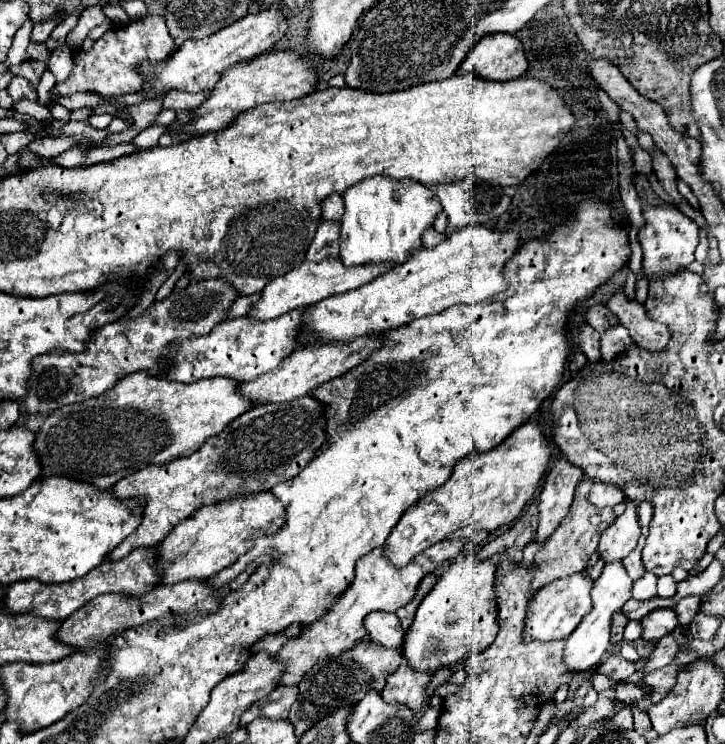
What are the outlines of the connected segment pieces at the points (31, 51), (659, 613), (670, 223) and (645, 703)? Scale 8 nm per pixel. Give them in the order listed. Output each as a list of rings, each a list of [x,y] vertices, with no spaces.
[[[30,42],[27,48],[29,59],[42,61],[47,65],[51,51],[48,50],[45,43]]]
[[[656,608],[642,618],[642,640],[660,640],[678,626],[678,616],[670,608]]]
[[[646,198],[644,204],[644,218],[646,224],[640,228],[638,242],[644,252],[644,274],[648,280],[662,278],[666,274],[676,274],[684,270],[688,264],[694,262],[694,250],[698,246],[698,226],[694,220],[678,212],[676,208],[668,206],[660,198]]]
[[[620,684],[616,688],[616,696],[622,704],[638,708],[642,712],[648,712],[648,708],[652,706],[652,698],[648,694],[644,694],[640,688],[636,688],[634,684]]]

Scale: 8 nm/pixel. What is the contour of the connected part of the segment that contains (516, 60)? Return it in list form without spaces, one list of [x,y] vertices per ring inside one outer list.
[[[492,34],[482,38],[470,52],[470,58],[474,64],[472,72],[486,80],[514,80],[528,68],[524,46],[512,34]]]

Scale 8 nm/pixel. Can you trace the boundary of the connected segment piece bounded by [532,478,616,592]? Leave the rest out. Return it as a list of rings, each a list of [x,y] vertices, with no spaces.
[[[582,480],[578,490],[576,490],[576,498],[574,504],[568,512],[568,516],[560,522],[560,526],[554,530],[554,534],[550,538],[546,538],[544,546],[536,552],[532,566],[538,566],[538,574],[534,574],[534,592],[540,590],[542,586],[566,576],[566,574],[574,574],[578,570],[584,570],[588,566],[590,556],[596,552],[598,548],[598,540],[602,536],[602,532],[614,522],[616,514],[612,512],[612,508],[598,508],[598,506],[590,506],[590,502],[586,500],[586,494],[592,488],[592,480]]]

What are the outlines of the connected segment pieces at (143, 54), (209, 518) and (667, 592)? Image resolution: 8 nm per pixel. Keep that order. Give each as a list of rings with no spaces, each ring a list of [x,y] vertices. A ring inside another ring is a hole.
[[[146,16],[142,20],[130,22],[128,26],[122,26],[122,28],[116,26],[108,30],[98,42],[94,42],[94,46],[88,52],[80,50],[78,54],[74,54],[74,68],[66,82],[56,84],[50,90],[50,102],[58,104],[60,96],[70,96],[76,92],[96,92],[106,96],[122,96],[128,92],[140,92],[142,82],[146,82],[146,78],[142,78],[142,64],[164,62],[174,50],[176,46],[168,34],[168,28],[162,16]]]
[[[262,490],[262,494],[250,494],[250,498],[234,498],[234,502],[218,502],[218,506],[202,506],[202,510],[196,510],[193,515],[196,516],[190,516],[186,518],[186,522],[180,522],[170,532],[170,538],[166,538],[158,548],[158,558],[162,558],[162,564],[158,566],[164,576],[160,584],[174,584],[174,582],[190,580],[190,578],[206,580],[218,574],[222,568],[236,562],[238,556],[248,552],[254,546],[256,538],[274,534],[286,520],[286,510],[282,502],[278,502],[278,498],[274,498],[270,490]]]
[[[660,576],[658,578],[658,596],[660,598],[672,598],[676,594],[676,580],[672,576]]]

